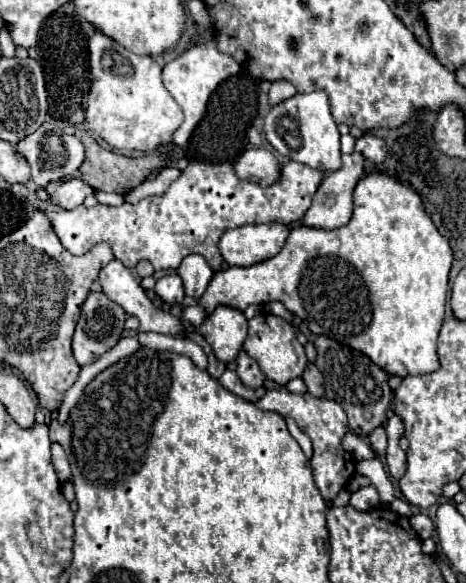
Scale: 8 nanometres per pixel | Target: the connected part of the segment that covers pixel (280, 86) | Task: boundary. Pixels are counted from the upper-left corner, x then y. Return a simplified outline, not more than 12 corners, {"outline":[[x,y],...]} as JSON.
{"outline":[[274,81],[268,95],[270,103],[280,103],[296,95],[290,81]]}

